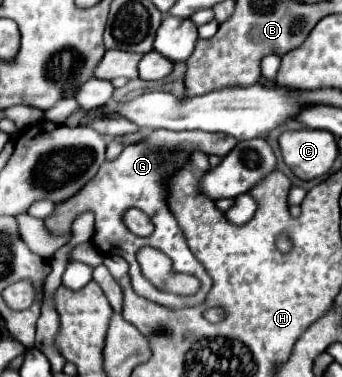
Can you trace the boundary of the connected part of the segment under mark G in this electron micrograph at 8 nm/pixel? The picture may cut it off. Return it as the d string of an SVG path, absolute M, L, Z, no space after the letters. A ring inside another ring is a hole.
M150 131L146 133L140 141L136 143L128 143L124 145L122 153L114 159L114 161L106 161L98 173L70 199L58 203L54 207L54 213L48 215L44 219L46 229L54 235L68 235L72 221L84 213L84 211L92 211L94 213L94 235L92 235L92 243L94 247L104 253L104 243L110 245L112 253L124 257L130 263L130 279L132 279L132 287L134 291L158 305L164 305L168 309L182 309L182 307L192 307L192 305L202 305L210 287L212 287L212 279L206 273L206 269L198 263L198 259L192 255L192 251L188 249L186 237L182 233L182 229L178 227L172 211L168 209L166 203L166 181L168 177L180 169L180 167L188 167L190 161L190 153L194 151L202 151L206 155L220 155L224 157L226 153L230 153L230 149L234 149L238 141L234 141L234 137L226 137L220 133L202 133L202 131ZM130 207L138 207L144 213L150 215L152 223L154 223L154 233L150 237L134 237L128 235L124 223L122 223L122 215L126 209ZM140 247L156 247L160 251L164 251L170 259L172 259L172 271L174 273L188 273L194 275L202 281L202 289L198 291L198 295L194 297L176 297L176 295L148 295L148 279L142 277L140 273L140 265L136 261L136 251Z

